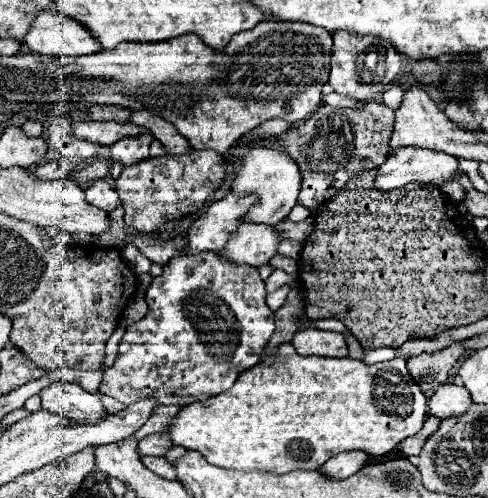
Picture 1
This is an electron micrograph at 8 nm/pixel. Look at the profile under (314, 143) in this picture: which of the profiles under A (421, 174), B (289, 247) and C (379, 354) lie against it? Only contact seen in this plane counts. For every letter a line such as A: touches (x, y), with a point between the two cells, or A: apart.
A: touches (384, 161)
B: apart
C: apart

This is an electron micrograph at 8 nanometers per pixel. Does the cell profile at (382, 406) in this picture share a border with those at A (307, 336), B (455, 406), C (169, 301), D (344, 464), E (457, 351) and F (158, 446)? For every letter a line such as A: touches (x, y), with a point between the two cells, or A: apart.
A: touches (315, 354)
B: touches (426, 406)
C: touches (226, 389)
D: touches (341, 452)
E: touches (413, 379)
F: touches (169, 437)

